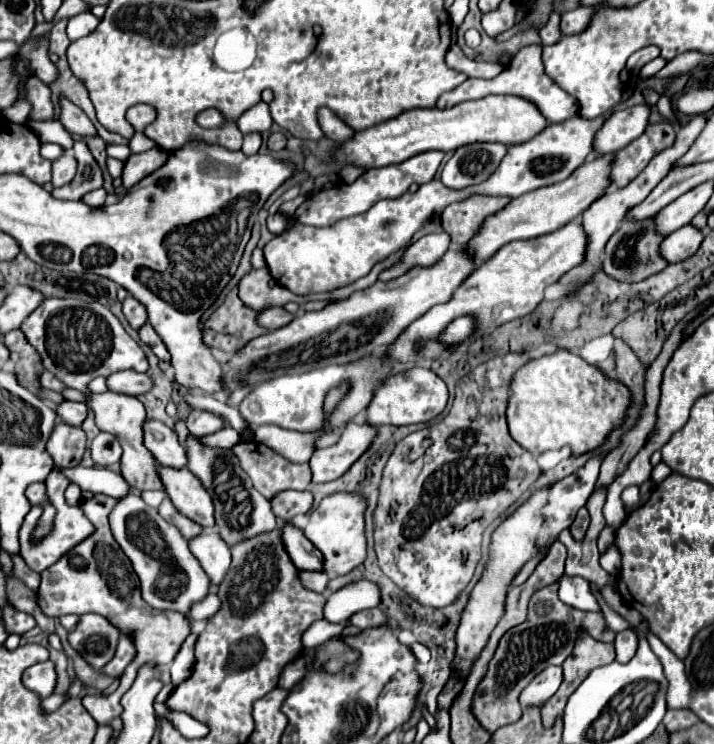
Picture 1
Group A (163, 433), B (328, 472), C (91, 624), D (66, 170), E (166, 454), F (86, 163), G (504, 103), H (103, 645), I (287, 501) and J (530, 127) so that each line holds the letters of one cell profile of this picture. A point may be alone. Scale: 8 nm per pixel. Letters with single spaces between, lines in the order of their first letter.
A E
B
C H
D
F
G J
I

